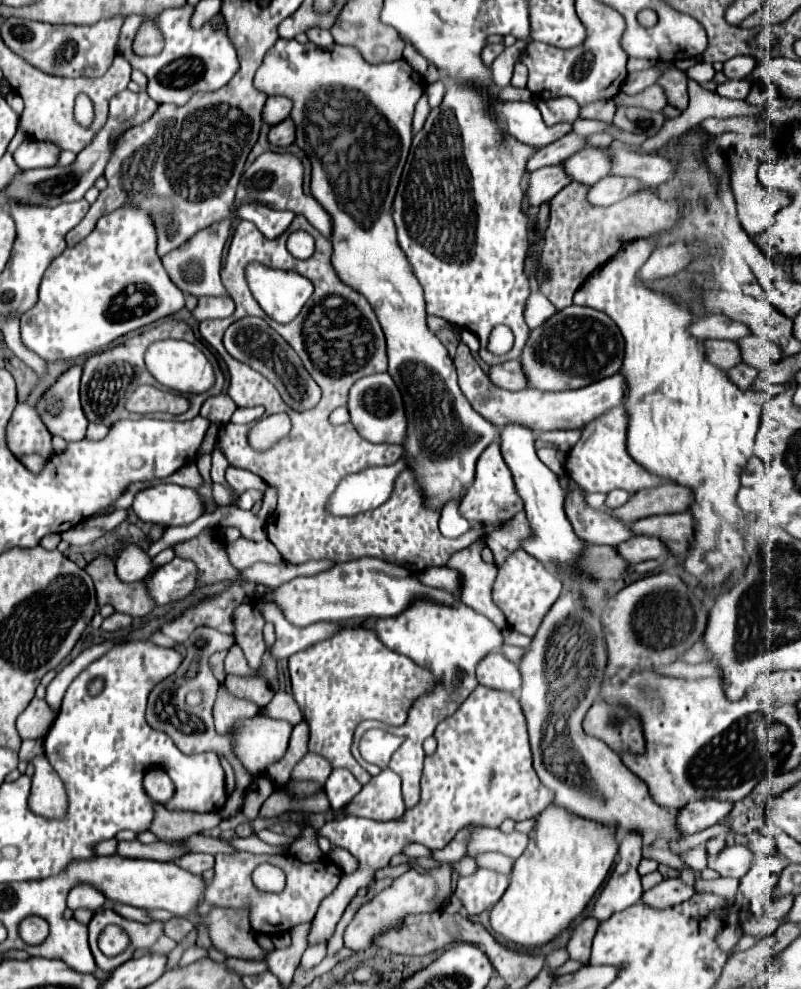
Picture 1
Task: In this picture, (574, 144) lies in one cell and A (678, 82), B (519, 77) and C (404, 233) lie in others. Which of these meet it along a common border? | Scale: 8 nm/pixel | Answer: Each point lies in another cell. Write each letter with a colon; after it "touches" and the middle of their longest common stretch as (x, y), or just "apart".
A: apart
B: apart
C: touches (526, 162)

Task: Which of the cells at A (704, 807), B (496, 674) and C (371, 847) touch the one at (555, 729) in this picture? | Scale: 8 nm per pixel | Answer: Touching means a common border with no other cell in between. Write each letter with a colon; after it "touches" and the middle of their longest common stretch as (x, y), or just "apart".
A: touches (677, 824)
B: touches (521, 677)
C: touches (531, 751)

